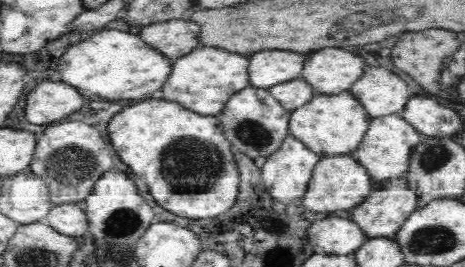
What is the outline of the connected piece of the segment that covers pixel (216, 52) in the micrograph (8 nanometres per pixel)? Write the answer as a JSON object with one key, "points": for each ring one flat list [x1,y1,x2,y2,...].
{"points":[[200,46,172,61,171,73,167,75,161,91,165,93,165,99,176,101,195,113,217,114,225,107,225,103,233,93,250,85,247,65,249,60,238,53]]}

